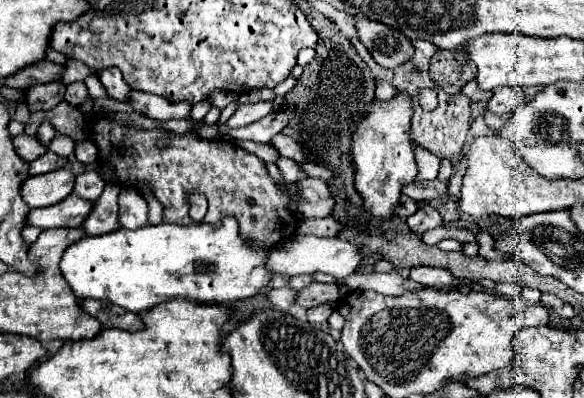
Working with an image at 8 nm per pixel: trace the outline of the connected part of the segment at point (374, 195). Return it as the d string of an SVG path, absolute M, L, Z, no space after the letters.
M396 92L392 100L370 102L366 114L356 120L352 130L352 156L356 164L356 190L364 200L364 208L374 216L394 216L394 206L400 198L402 186L416 178L416 164L410 138L410 120L414 108L408 94Z

